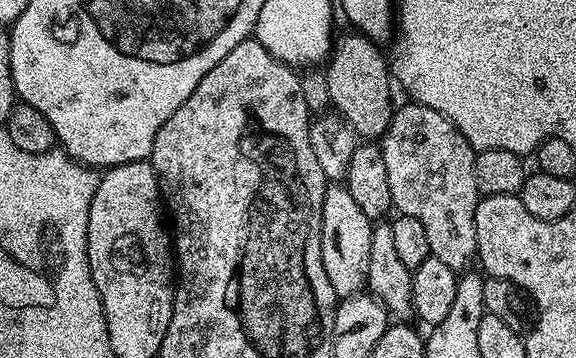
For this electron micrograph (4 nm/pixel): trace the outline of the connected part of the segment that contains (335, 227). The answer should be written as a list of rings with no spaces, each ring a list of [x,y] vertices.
[[[344,185],[327,186],[320,221],[320,253],[324,261],[324,273],[328,273],[328,281],[332,281],[332,289],[338,294],[339,300],[349,299],[367,290],[373,232],[372,221],[364,217],[364,212],[356,206],[352,193],[348,193]]]

